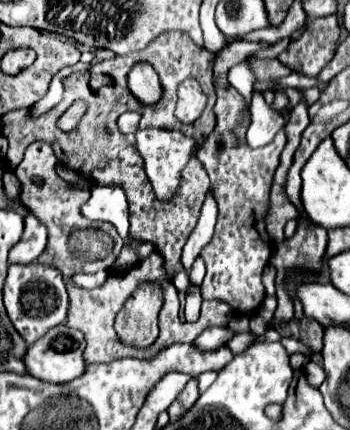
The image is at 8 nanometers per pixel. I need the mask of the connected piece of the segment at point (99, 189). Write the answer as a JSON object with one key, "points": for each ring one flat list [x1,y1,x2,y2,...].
{"points":[[96,184,90,200,82,208,82,216,94,222,110,220,110,224,118,228,118,234,124,238,124,242,128,240,128,200,120,186]]}

